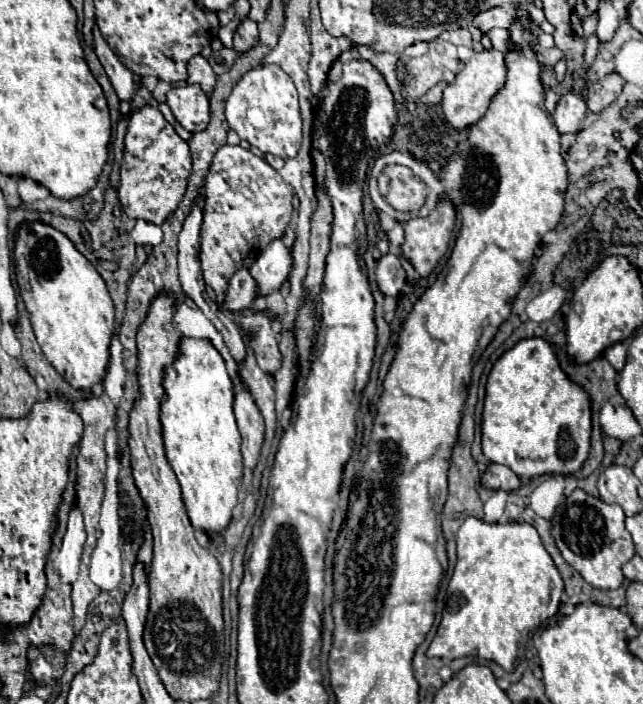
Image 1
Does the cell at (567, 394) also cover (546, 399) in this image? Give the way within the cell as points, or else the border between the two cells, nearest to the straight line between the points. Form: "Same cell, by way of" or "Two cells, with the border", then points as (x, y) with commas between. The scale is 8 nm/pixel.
Same cell, by way of (557, 399)

